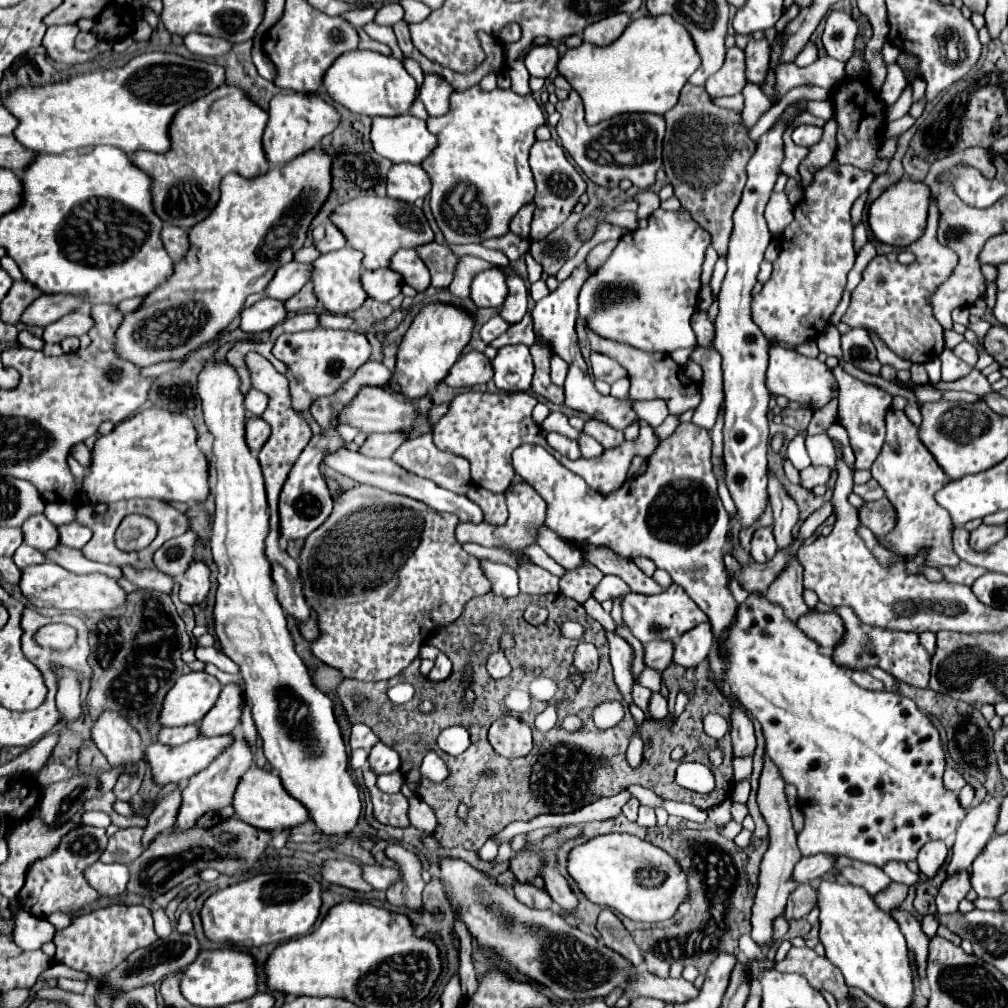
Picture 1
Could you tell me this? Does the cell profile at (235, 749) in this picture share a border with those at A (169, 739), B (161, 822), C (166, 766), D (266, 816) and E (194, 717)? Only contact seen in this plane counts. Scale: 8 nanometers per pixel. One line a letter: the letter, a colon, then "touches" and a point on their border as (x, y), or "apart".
A: apart
B: touches (180, 805)
C: touches (211, 762)
D: touches (237, 783)
E: apart

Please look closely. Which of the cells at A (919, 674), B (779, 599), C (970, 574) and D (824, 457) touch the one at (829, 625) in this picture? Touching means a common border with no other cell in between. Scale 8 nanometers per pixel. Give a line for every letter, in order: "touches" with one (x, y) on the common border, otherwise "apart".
A: touches (843, 625)
B: touches (803, 615)
C: apart
D: apart

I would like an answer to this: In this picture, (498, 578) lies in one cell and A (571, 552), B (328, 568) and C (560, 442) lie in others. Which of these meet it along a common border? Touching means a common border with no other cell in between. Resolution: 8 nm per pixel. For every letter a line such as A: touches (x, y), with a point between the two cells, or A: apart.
A: apart
B: touches (485, 575)
C: apart

